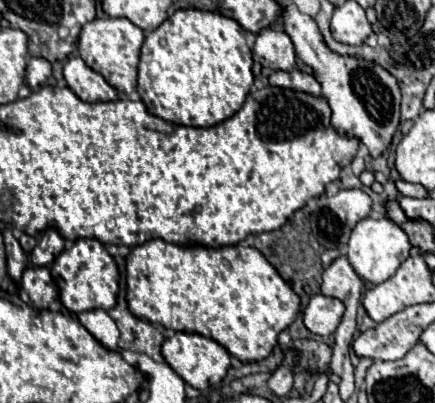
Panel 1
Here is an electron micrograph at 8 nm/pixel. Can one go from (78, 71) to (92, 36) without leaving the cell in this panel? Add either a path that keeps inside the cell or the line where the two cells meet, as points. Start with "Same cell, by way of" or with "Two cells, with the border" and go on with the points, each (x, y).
Two cells, with the border (80, 55), (82, 60), (94, 72), (98, 72), (114, 90), (119, 92), (120, 96)

